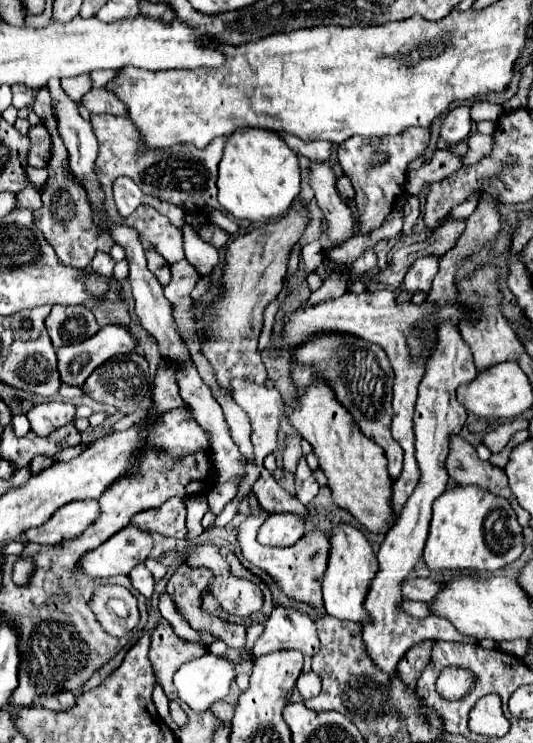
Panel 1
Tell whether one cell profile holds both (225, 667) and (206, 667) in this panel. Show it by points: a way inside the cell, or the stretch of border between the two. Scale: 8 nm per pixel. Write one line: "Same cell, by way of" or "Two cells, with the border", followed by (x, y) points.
Same cell, by way of (215, 668)

